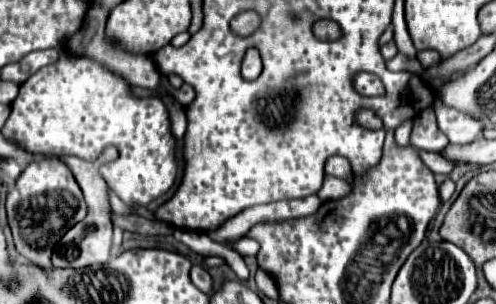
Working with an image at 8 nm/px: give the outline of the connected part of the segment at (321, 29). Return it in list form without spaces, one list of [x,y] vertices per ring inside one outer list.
[[[322,19],[322,21],[314,23],[314,35],[324,41],[334,41],[334,39],[342,37],[342,31],[340,31],[338,23],[334,23],[330,19]]]

